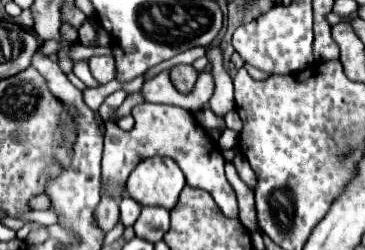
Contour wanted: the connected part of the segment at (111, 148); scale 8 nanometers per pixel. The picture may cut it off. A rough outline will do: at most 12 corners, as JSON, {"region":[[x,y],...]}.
{"region":[[142,103],[106,121],[102,177],[122,197],[132,169],[172,157],[186,185],[238,217],[222,151],[190,111]]}

